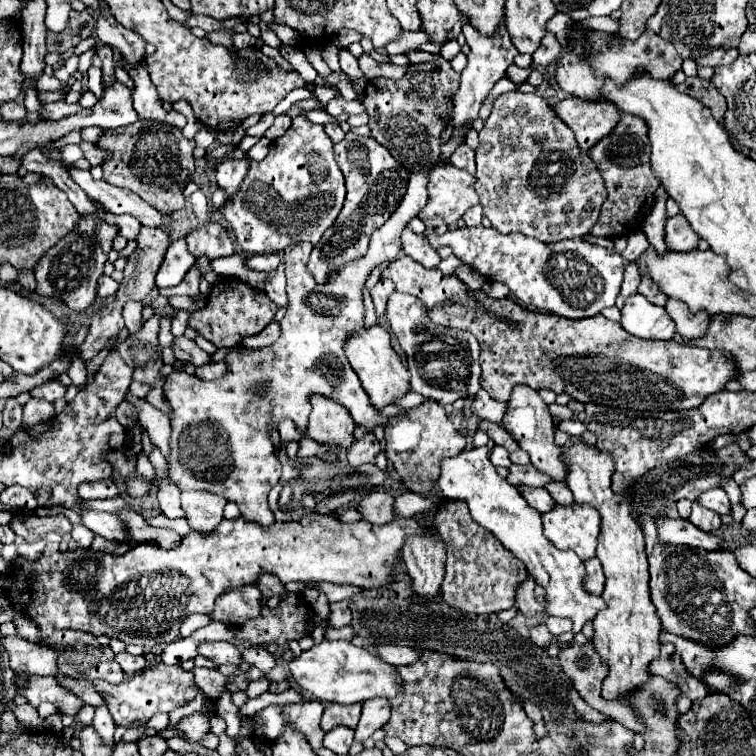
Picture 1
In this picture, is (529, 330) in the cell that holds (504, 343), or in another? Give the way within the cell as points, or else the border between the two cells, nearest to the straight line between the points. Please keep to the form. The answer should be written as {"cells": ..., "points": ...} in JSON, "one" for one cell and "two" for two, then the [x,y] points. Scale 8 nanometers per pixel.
{"cells":"one","points":[[517,343]]}

